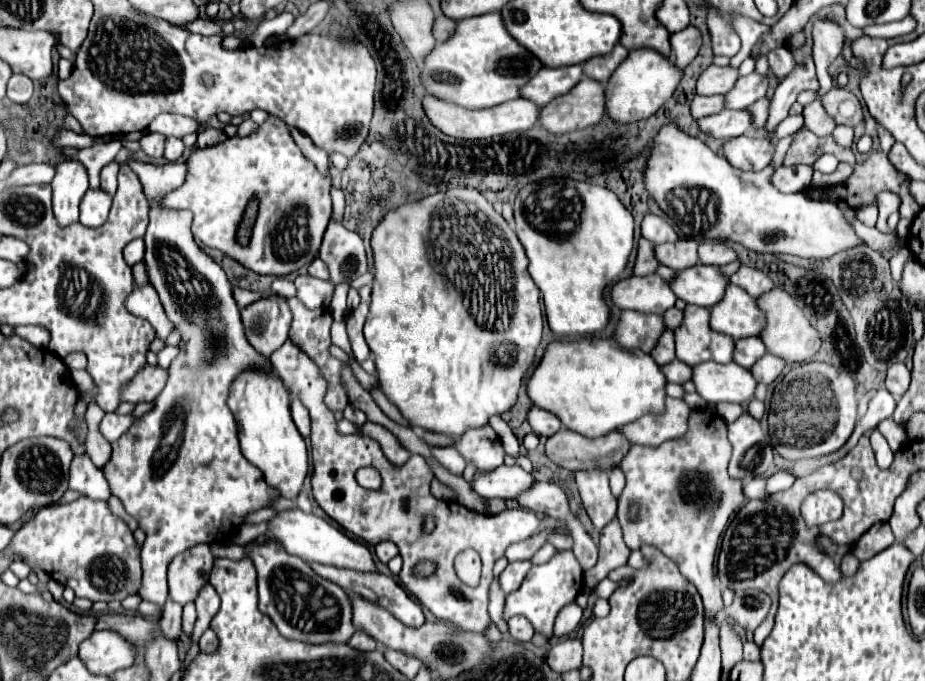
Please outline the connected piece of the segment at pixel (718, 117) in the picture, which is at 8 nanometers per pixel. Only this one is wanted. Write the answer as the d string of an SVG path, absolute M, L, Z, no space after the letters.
M723 110L699 120L699 128L713 138L731 140L747 134L753 128L753 118L749 110Z

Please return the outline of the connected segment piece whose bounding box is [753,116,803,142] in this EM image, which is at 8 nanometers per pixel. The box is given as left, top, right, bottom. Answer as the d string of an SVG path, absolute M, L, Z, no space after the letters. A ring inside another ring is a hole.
M787 116L775 130L767 130L767 128L755 128L753 134L755 136L763 136L763 138L769 138L773 142L779 142L781 138L785 136L791 136L795 134L799 128L803 126L803 118L801 116Z

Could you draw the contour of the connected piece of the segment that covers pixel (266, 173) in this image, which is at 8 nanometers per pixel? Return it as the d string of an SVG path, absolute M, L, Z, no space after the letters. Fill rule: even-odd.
M269 114L267 120L251 136L227 138L217 146L197 150L187 158L187 164L189 164L189 176L185 184L165 194L163 206L169 210L173 208L173 210L193 212L191 232L197 242L223 252L227 258L237 260L241 266L245 266L251 272L273 274L273 276L287 276L291 272L297 272L299 268L309 266L319 256L323 234L327 230L331 216L331 194L329 194L331 178L323 176L317 170L317 166L301 154L299 146L293 142L289 134L289 128L279 118ZM251 196L259 196L259 214L249 244L239 246L235 242L235 230L241 222L245 204L249 202Z

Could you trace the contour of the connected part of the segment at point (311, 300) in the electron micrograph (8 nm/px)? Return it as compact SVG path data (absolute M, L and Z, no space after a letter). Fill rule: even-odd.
M299 274L295 278L295 288L297 288L297 298L303 302L307 308L327 308L333 296L333 282L329 280L317 280L309 274Z

